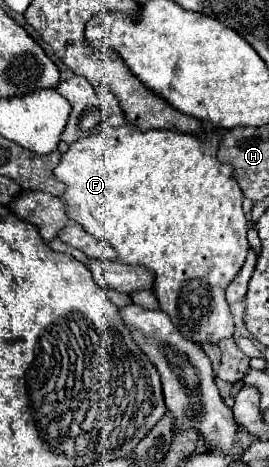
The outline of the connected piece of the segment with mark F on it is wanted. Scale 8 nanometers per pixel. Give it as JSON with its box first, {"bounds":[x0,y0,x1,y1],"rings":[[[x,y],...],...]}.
{"bounds":[54,126,248,344],"rings":[[[120,126],[120,128],[104,128],[102,132],[98,132],[96,136],[88,136],[88,138],[80,138],[76,142],[72,142],[68,146],[68,152],[62,154],[58,166],[54,168],[54,176],[56,180],[64,182],[66,190],[62,194],[62,202],[68,206],[68,218],[74,220],[76,224],[80,224],[84,230],[88,230],[90,236],[94,236],[98,242],[108,244],[112,250],[116,250],[118,260],[126,262],[126,264],[142,264],[148,270],[154,272],[154,296],[160,304],[160,310],[164,310],[172,324],[178,326],[178,332],[196,342],[196,344],[218,344],[224,338],[230,338],[234,332],[234,322],[232,322],[232,314],[228,308],[228,302],[224,298],[226,286],[230,284],[230,280],[240,272],[240,268],[244,266],[246,254],[248,254],[248,238],[246,238],[246,216],[242,210],[242,190],[236,184],[236,180],[232,178],[232,168],[228,164],[218,162],[216,158],[216,148],[218,148],[218,136],[216,134],[208,134],[208,136],[190,136],[190,134],[182,134],[182,132],[174,132],[174,130],[148,130],[142,132],[136,126]]]}

